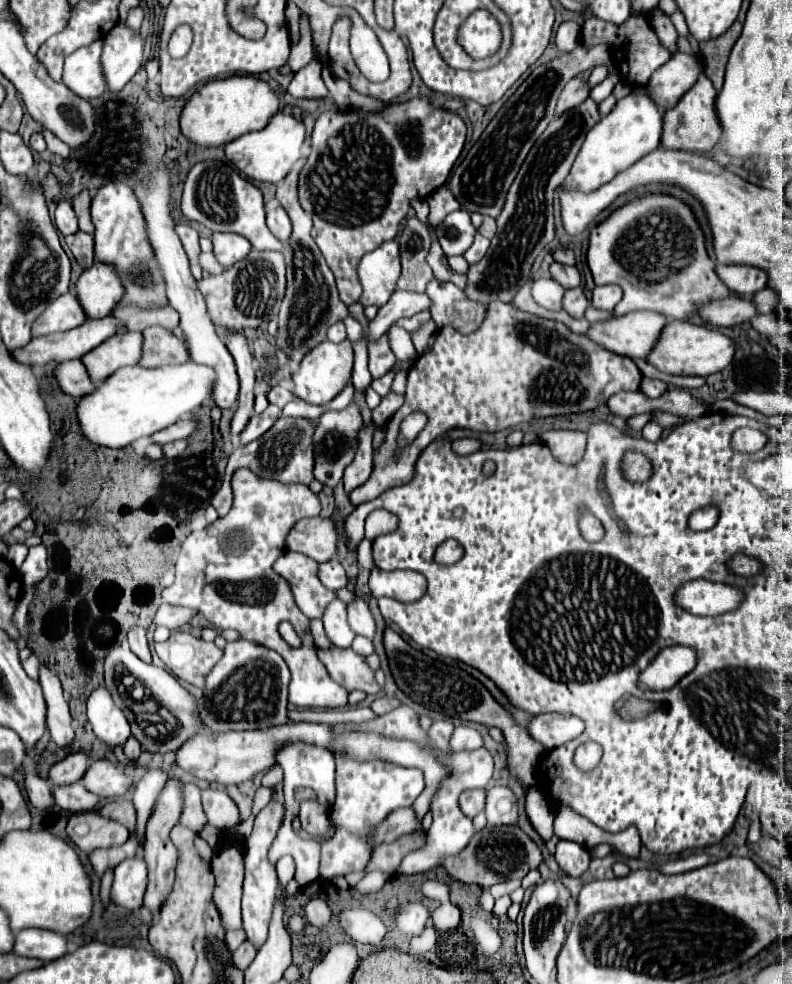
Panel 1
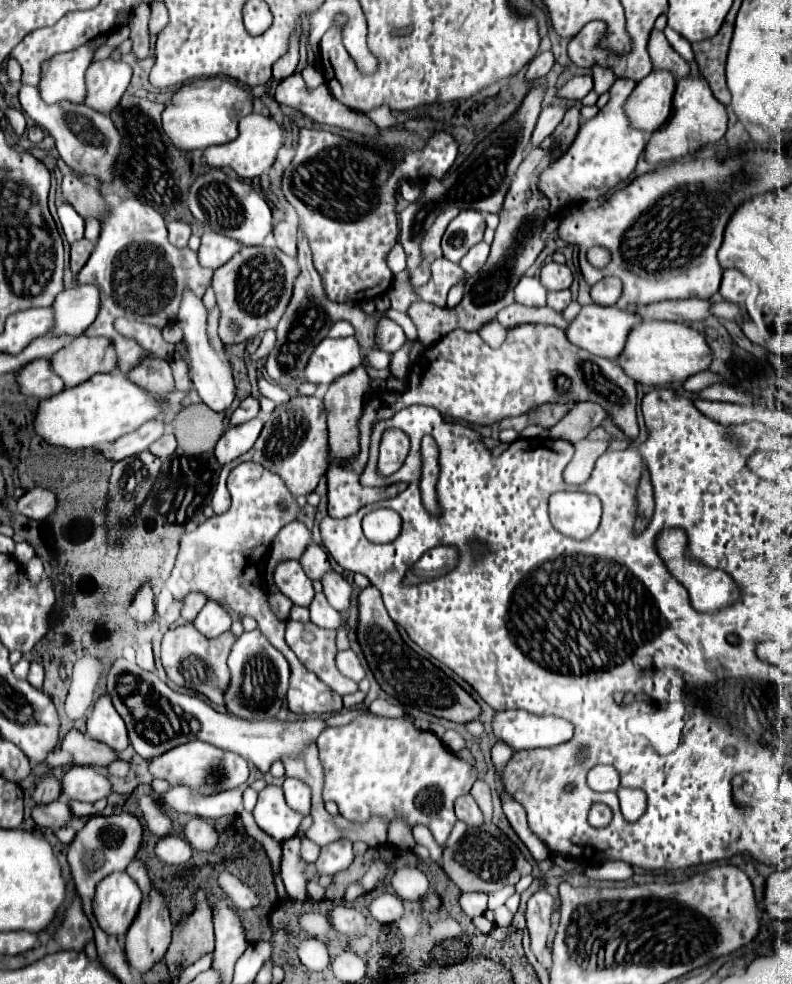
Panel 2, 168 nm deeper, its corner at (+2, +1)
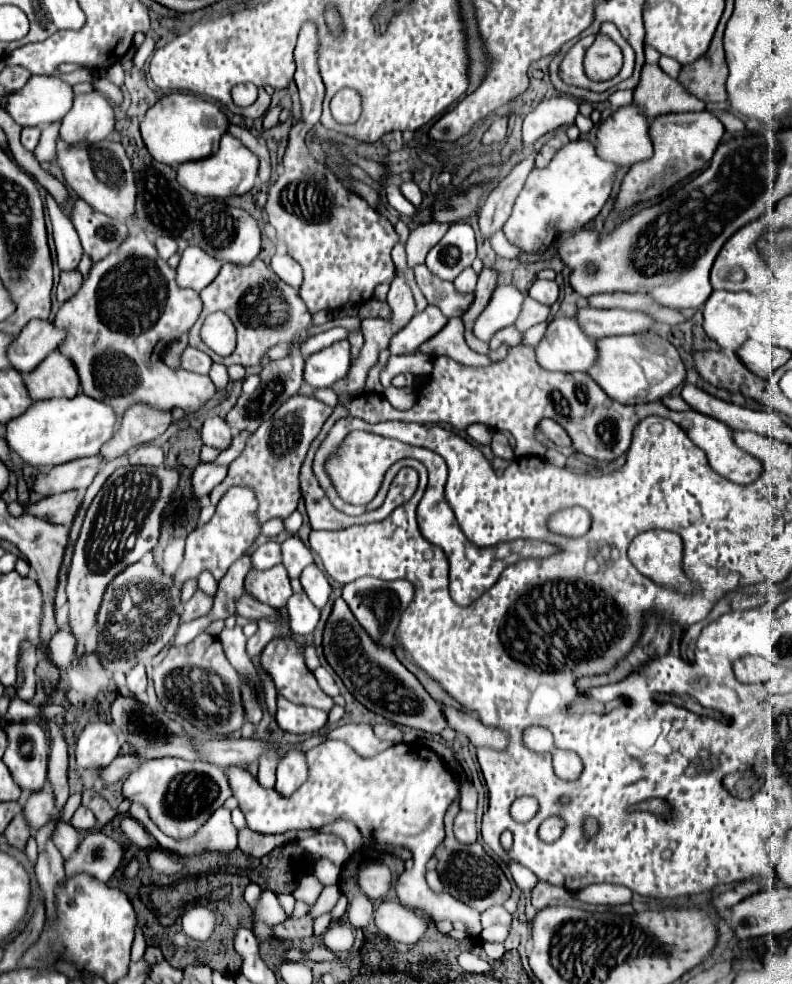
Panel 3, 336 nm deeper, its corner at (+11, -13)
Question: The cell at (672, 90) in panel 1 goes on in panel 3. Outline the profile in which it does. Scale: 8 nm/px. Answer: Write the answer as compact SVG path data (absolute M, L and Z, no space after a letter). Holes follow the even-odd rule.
M637 105L621 107L619 111L615 111L611 117L607 117L599 125L597 139L595 139L595 151L601 159L615 163L617 167L631 167L653 155L653 147L651 147L651 139L647 131L649 131L649 121Z

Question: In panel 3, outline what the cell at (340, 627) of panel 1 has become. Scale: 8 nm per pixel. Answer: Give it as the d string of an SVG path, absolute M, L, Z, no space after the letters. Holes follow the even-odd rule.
M303 591L291 595L287 601L287 611L291 619L291 631L297 635L309 635L319 621L319 609L307 599Z

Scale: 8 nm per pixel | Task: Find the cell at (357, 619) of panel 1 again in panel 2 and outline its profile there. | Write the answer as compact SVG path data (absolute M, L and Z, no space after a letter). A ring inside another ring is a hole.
M332 571L332 573L324 575L322 585L324 585L324 595L330 601L330 605L346 615L348 609L350 609L350 603L352 603L352 587L350 587L350 583L340 573Z

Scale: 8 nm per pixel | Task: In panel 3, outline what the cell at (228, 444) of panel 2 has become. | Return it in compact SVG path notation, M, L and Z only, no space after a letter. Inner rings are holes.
M213 463L197 465L197 469L193 471L193 479L191 479L193 499L201 499L201 497L209 495L209 491L213 487L217 487L225 479L225 475L227 475L225 467L217 467Z

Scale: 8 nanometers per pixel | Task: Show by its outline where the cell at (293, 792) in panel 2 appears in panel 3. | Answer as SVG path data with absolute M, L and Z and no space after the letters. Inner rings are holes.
M299 749L287 751L277 767L277 783L275 783L277 791L281 795L291 795L307 779L307 771L309 765L305 753Z

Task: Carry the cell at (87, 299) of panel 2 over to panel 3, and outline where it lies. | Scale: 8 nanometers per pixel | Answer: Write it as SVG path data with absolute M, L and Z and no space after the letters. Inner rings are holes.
M33 319L23 327L23 331L11 341L7 349L7 359L11 367L21 371L23 375L33 371L55 347L61 343L63 331L55 329L53 323Z

